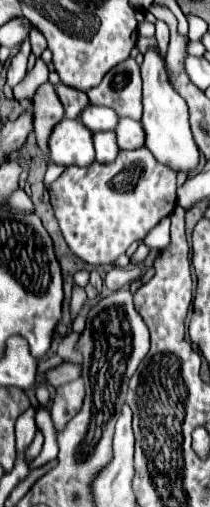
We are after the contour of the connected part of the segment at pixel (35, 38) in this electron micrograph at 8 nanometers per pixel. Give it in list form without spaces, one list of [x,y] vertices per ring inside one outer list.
[[[33,28],[33,30],[31,30],[31,34],[29,34],[29,40],[31,40],[33,54],[39,58],[39,56],[41,56],[41,52],[47,48],[47,42],[45,42],[43,34],[41,34],[37,28]]]

